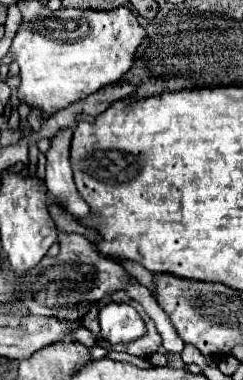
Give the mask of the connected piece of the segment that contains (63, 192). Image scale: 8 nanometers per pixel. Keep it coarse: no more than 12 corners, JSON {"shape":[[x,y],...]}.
{"shape":[[71,130],[51,138],[45,186],[61,206],[85,220],[79,196],[69,164]]}

